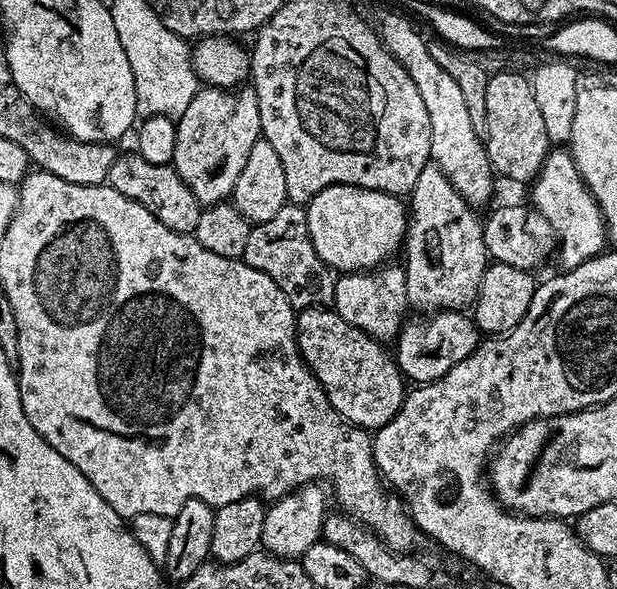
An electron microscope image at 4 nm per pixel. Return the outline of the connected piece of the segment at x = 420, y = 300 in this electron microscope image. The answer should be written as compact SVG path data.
M429 164L417 176L409 195L409 217L405 239L405 288L408 307L426 312L474 307L481 280L489 265L483 239L483 222L476 211L449 184L445 172Z

